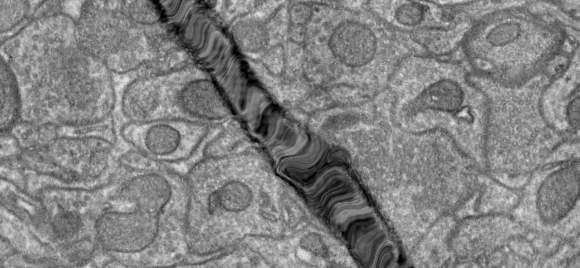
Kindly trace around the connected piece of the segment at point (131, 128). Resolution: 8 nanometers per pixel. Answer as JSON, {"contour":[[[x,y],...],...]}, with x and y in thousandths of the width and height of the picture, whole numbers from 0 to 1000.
{"contour":[[[319,448],[224,455],[212,478],[217,522],[271,601],[324,590],[357,496],[359,466]]]}

